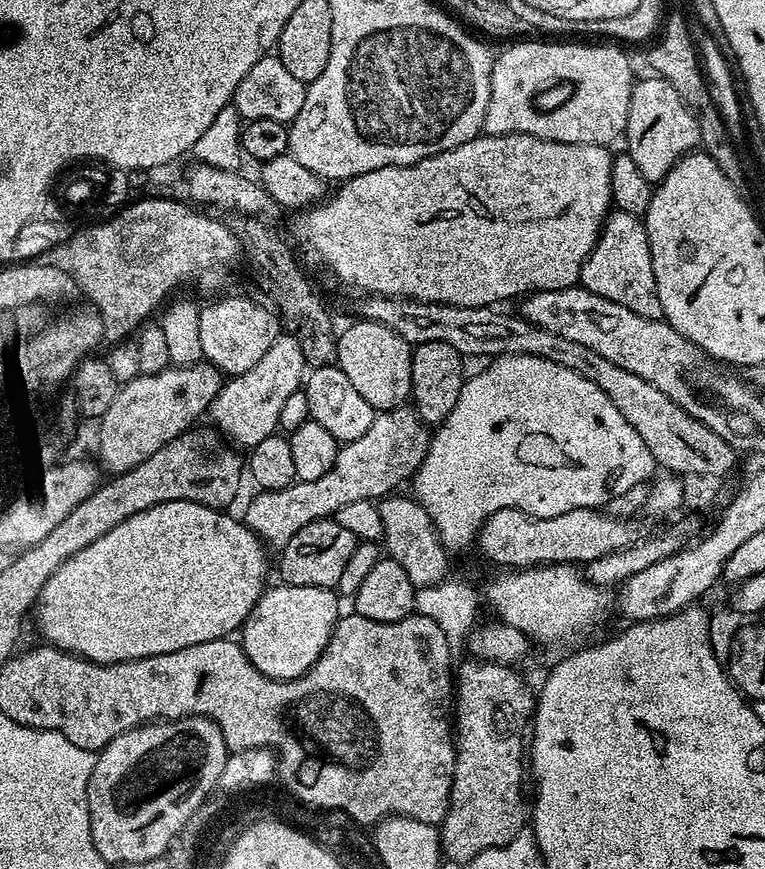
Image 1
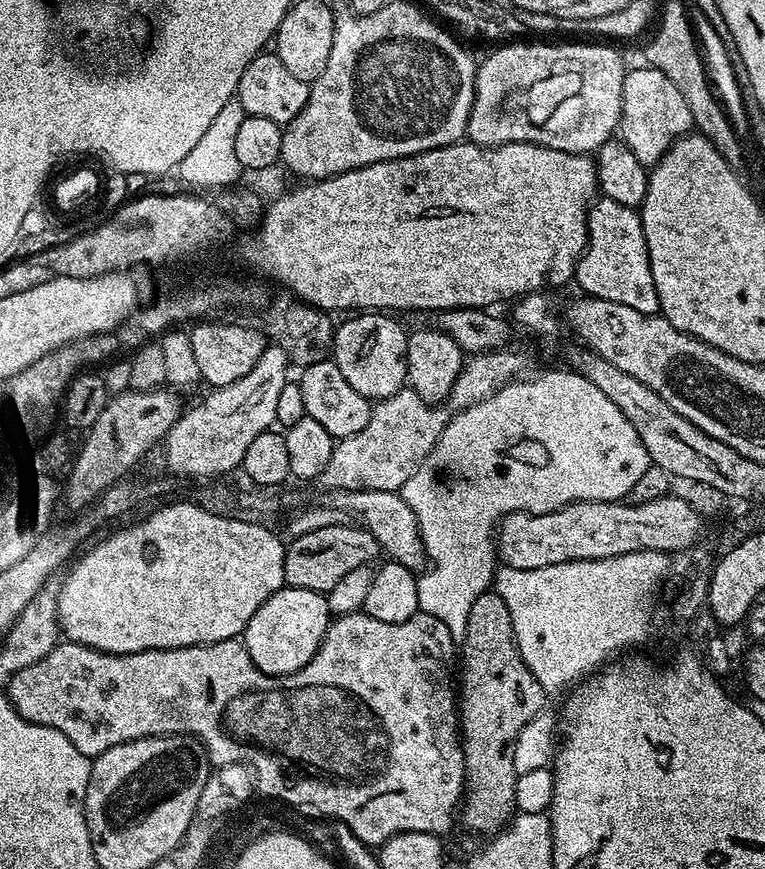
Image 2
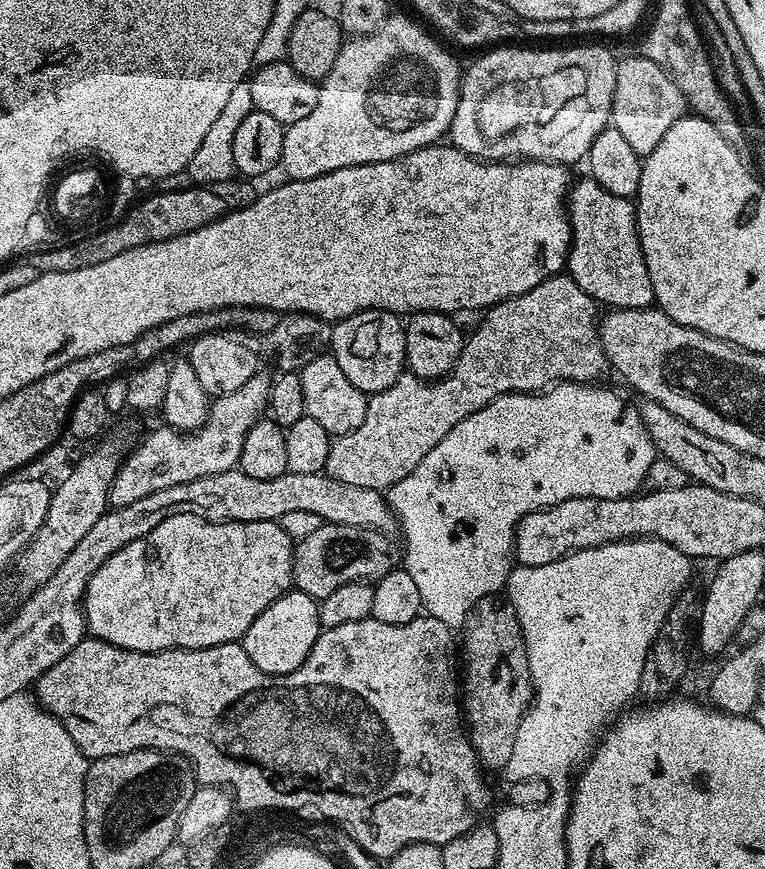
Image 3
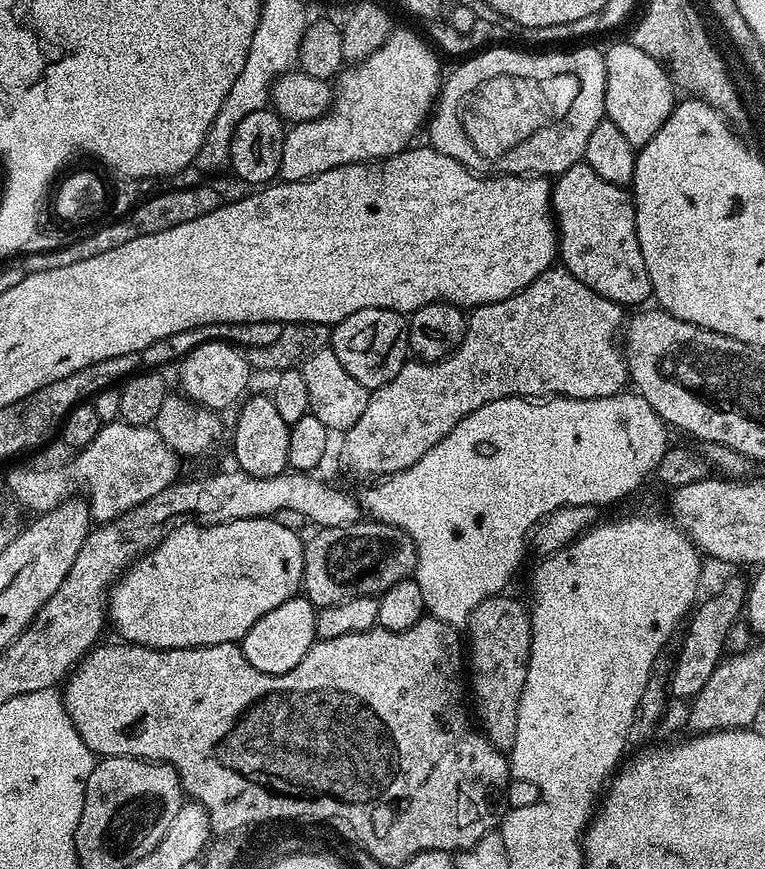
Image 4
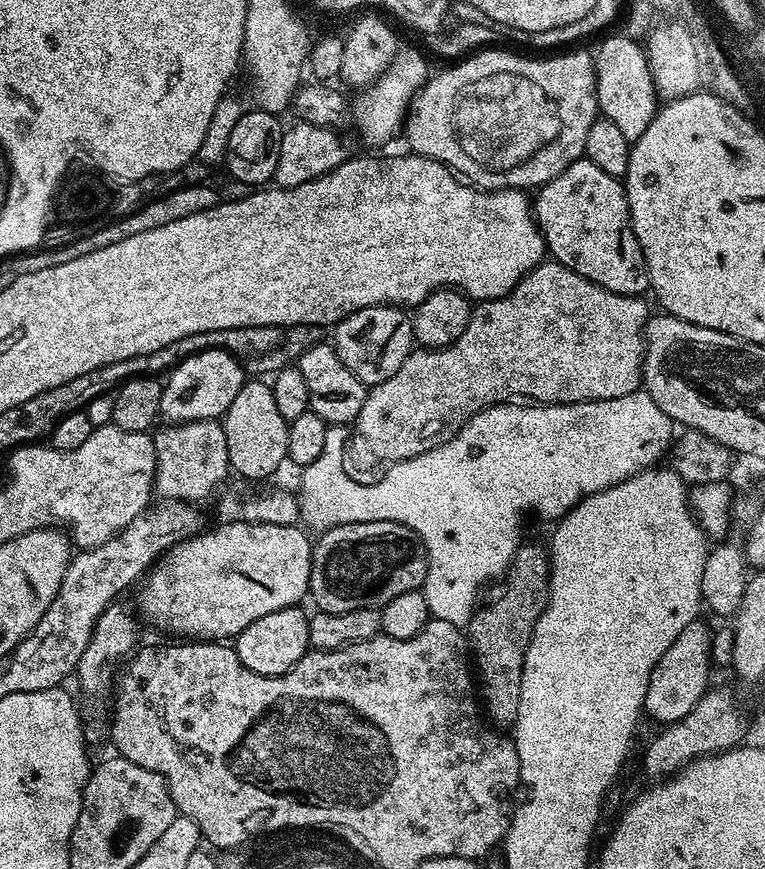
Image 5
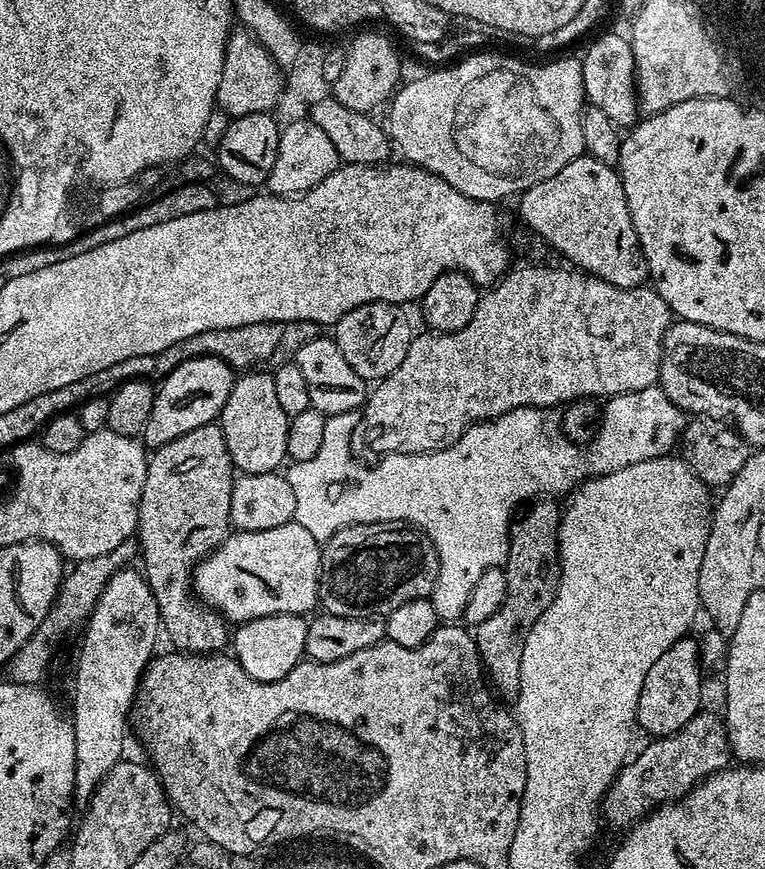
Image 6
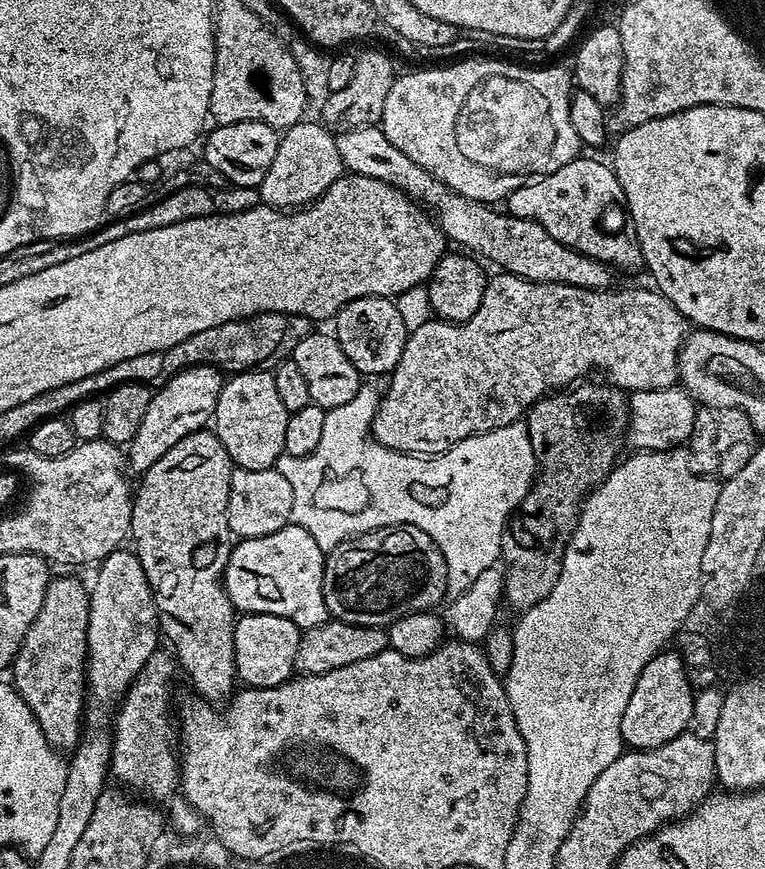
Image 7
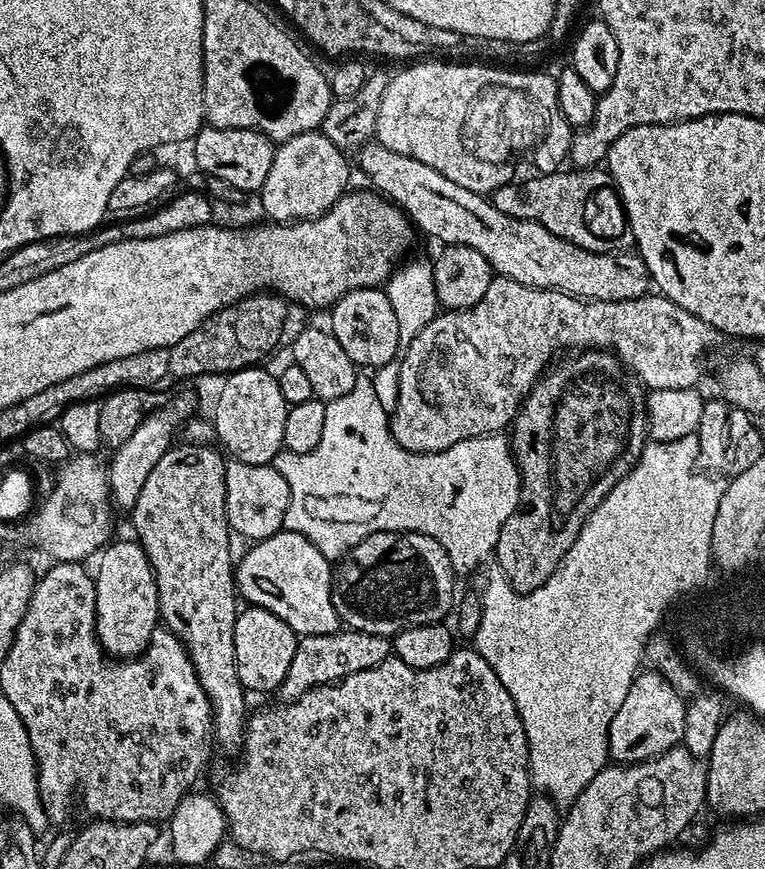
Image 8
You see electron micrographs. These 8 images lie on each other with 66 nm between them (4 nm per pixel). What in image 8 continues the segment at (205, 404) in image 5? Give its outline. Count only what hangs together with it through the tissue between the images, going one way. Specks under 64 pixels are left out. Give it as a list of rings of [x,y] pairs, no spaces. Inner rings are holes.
[[[180,392],[173,400],[168,400],[157,412],[149,411],[128,442],[123,442],[111,453],[112,461],[107,461],[110,499],[117,509],[130,510],[142,494],[142,485],[154,466],[173,447],[172,435],[179,433],[188,420],[197,415],[196,400],[188,392]]]

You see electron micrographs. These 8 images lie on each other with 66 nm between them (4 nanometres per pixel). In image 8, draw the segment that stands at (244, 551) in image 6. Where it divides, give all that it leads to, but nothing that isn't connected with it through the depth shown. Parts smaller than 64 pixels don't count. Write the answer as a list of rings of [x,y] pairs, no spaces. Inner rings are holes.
[[[281,530],[276,532],[272,537],[268,537],[265,540],[257,540],[251,545],[252,549],[245,554],[244,557],[239,557],[238,563],[234,568],[234,575],[236,577],[236,590],[241,597],[244,596],[248,599],[249,605],[257,608],[265,608],[270,610],[270,614],[278,614],[278,618],[282,618],[282,622],[286,622],[290,626],[290,630],[296,632],[297,637],[302,636],[313,636],[314,634],[334,634],[335,632],[341,631],[342,621],[340,616],[336,612],[336,607],[332,601],[332,586],[334,583],[334,568],[328,559],[322,554],[322,550],[318,550],[318,546],[314,546],[314,542],[310,542],[302,534],[297,532],[289,532],[287,530]]]

